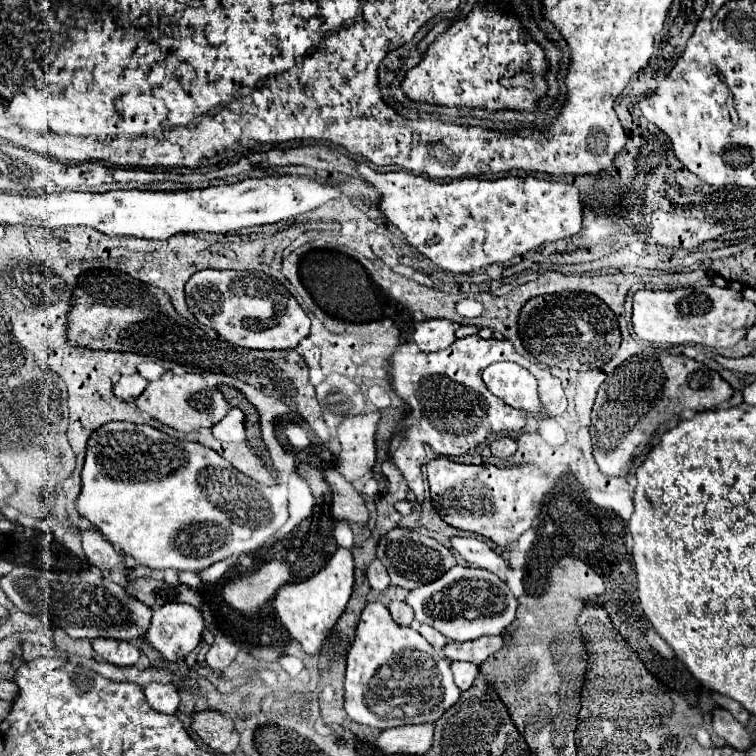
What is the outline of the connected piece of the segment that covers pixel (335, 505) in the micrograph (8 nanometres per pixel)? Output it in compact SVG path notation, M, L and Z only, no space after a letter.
M326 468L324 476L332 488L332 514L338 520L366 526L370 520L370 512L364 506L362 496L354 490L354 486L346 482L344 476L336 468Z

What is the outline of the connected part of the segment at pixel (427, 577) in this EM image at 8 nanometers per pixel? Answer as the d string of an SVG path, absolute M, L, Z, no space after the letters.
M394 528L388 534L384 534L384 540L378 542L376 554L378 554L378 560L386 566L392 586L400 586L406 590L434 582L442 574L446 574L452 566L456 566L456 558L446 546L442 546L434 538L422 536L408 528Z

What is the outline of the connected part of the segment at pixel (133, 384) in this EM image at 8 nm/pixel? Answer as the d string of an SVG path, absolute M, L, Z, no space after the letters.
M132 374L132 376L122 376L118 380L118 384L114 386L114 394L122 400L136 400L142 390L146 388L146 380L140 374Z

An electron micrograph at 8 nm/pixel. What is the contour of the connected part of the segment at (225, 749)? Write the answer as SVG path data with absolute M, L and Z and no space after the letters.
M196 712L192 716L192 730L202 738L204 744L220 754L232 754L238 746L238 732L234 722L220 712Z

